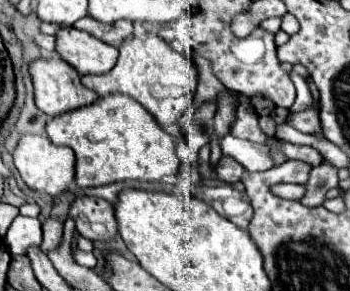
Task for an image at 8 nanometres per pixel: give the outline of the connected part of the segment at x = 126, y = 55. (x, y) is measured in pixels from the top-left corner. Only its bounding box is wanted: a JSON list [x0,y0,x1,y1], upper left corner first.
[81,34,199,128]

